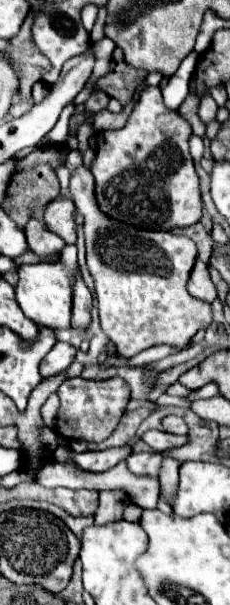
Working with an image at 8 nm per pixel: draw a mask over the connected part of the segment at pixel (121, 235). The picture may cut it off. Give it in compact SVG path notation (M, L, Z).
M84 165L72 171L70 193L76 209L84 215L86 261L94 277L100 323L118 353L130 359L154 345L186 349L192 337L214 321L210 303L192 297L186 289L198 255L194 241L170 231L146 231L106 219L94 203L94 177Z

